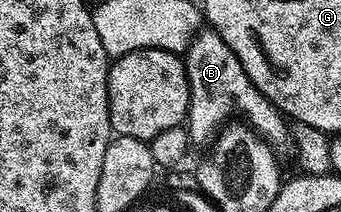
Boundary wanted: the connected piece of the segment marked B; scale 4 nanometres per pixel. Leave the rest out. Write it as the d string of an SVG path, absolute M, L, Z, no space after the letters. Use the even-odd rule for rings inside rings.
M200 29L193 37L193 41L187 46L185 54L182 56L183 64L187 70L187 80L189 81L189 109L187 110L186 129L187 136L196 148L206 148L219 134L221 128L228 121L238 117L246 122L247 126L259 134L267 144L273 149L280 149L292 142L291 128L283 112L277 110L269 100L255 88L253 81L249 81L249 73L241 69L241 61L237 61L237 53L225 45L223 38L217 32L210 29Z

